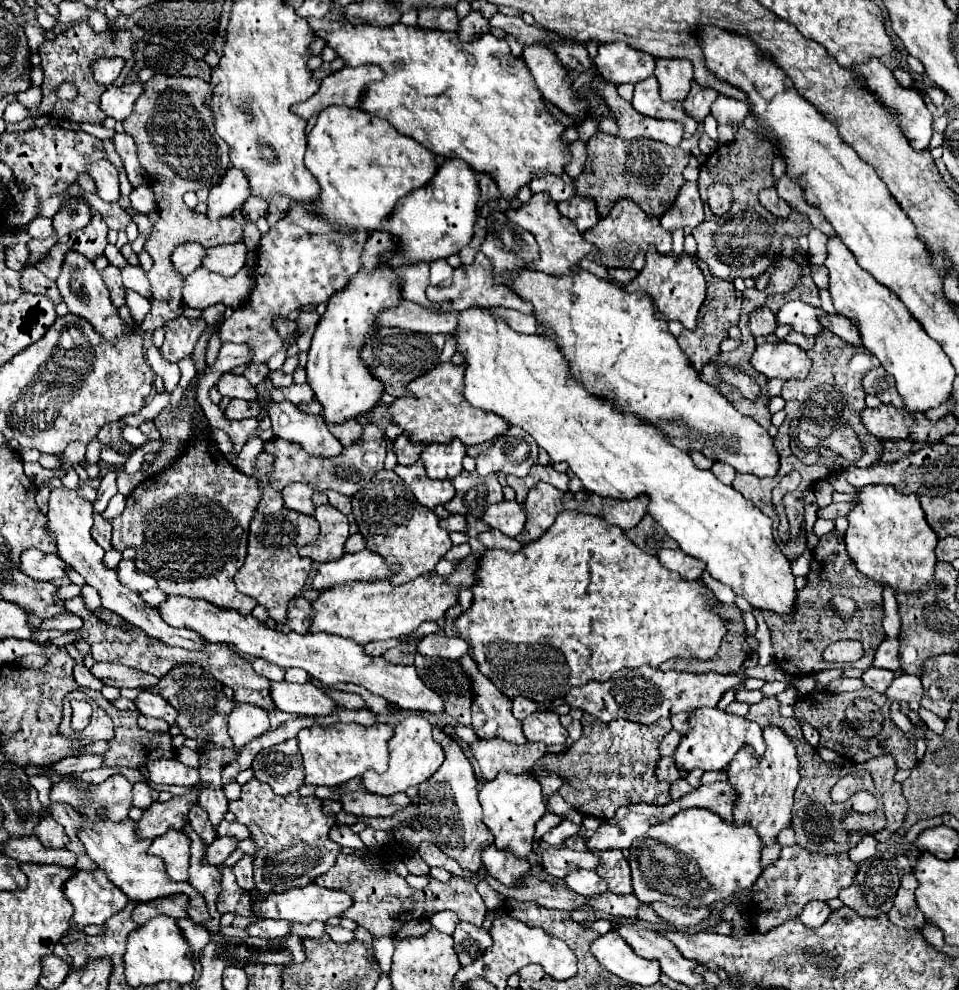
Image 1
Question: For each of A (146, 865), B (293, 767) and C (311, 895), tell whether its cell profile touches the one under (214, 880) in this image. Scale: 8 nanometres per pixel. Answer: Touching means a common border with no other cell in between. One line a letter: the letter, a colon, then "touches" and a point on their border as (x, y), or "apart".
A: touches (202, 898)
B: apart
C: apart

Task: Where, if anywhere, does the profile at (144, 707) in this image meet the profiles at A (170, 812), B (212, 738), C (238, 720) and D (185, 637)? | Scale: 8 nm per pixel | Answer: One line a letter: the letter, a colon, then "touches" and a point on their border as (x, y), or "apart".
A: apart
B: touches (168, 702)
C: apart
D: apart

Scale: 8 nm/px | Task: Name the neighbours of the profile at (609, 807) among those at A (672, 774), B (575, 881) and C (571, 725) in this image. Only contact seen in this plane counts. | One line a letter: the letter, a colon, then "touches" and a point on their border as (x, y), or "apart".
A: touches (657, 776)
B: apart
C: touches (580, 735)

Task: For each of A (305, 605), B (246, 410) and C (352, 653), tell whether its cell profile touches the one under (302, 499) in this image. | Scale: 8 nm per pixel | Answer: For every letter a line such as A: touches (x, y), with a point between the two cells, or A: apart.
A: apart
B: apart
C: apart

